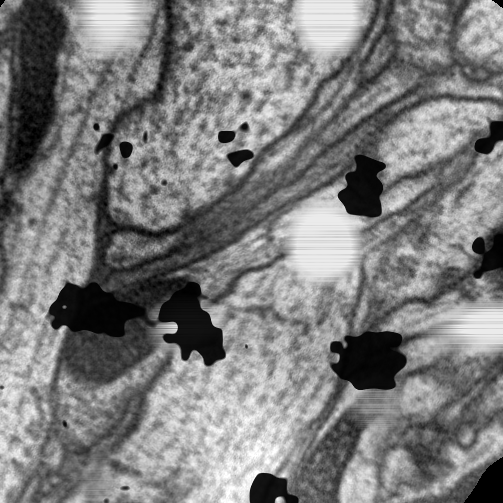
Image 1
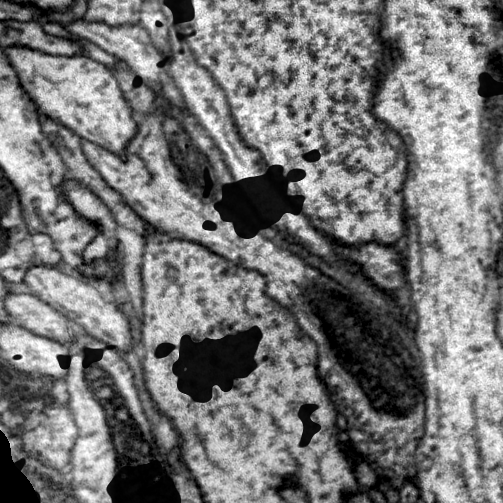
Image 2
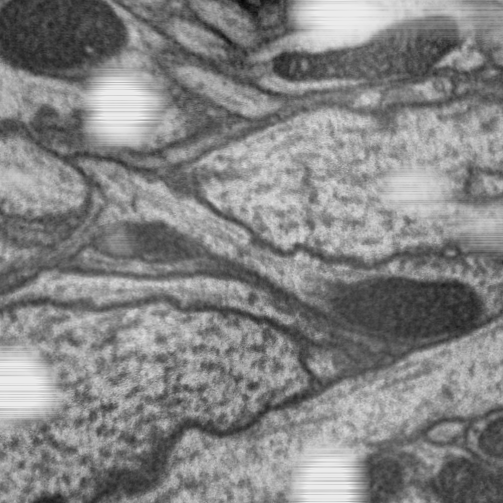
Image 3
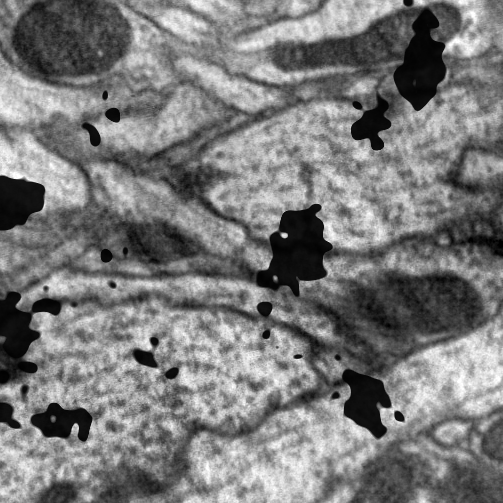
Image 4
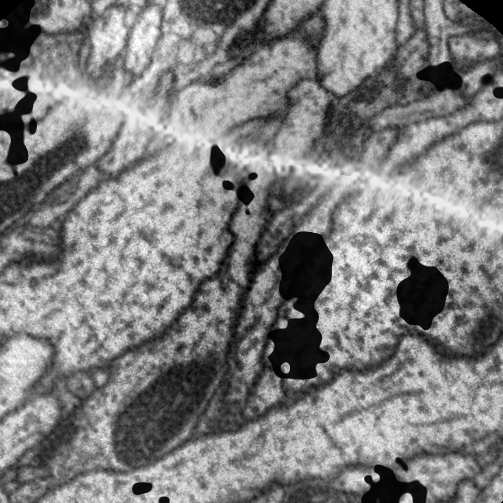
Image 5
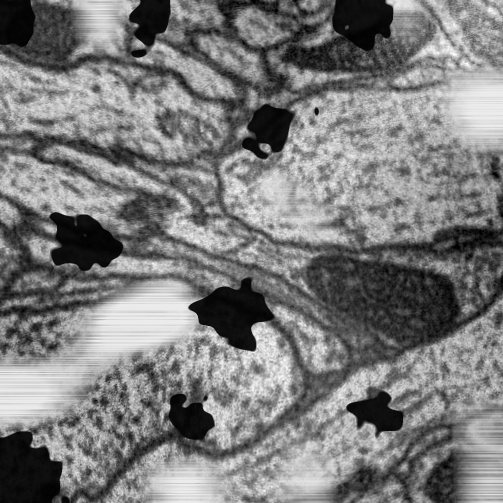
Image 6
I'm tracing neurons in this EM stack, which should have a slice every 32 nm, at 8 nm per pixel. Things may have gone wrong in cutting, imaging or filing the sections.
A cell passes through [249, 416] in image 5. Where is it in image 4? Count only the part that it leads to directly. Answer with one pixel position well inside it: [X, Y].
[336, 365]

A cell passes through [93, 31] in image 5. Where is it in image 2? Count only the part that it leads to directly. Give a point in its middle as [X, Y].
[39, 356]

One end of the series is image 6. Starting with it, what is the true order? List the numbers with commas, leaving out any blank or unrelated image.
6, 1, 2, 3, 4, 5

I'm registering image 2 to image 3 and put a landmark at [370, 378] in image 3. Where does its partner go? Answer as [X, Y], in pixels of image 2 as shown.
[422, 294]

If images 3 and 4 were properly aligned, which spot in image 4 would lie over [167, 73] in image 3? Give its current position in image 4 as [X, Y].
[165, 67]

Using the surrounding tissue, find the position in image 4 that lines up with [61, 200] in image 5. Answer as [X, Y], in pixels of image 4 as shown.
[340, 86]

